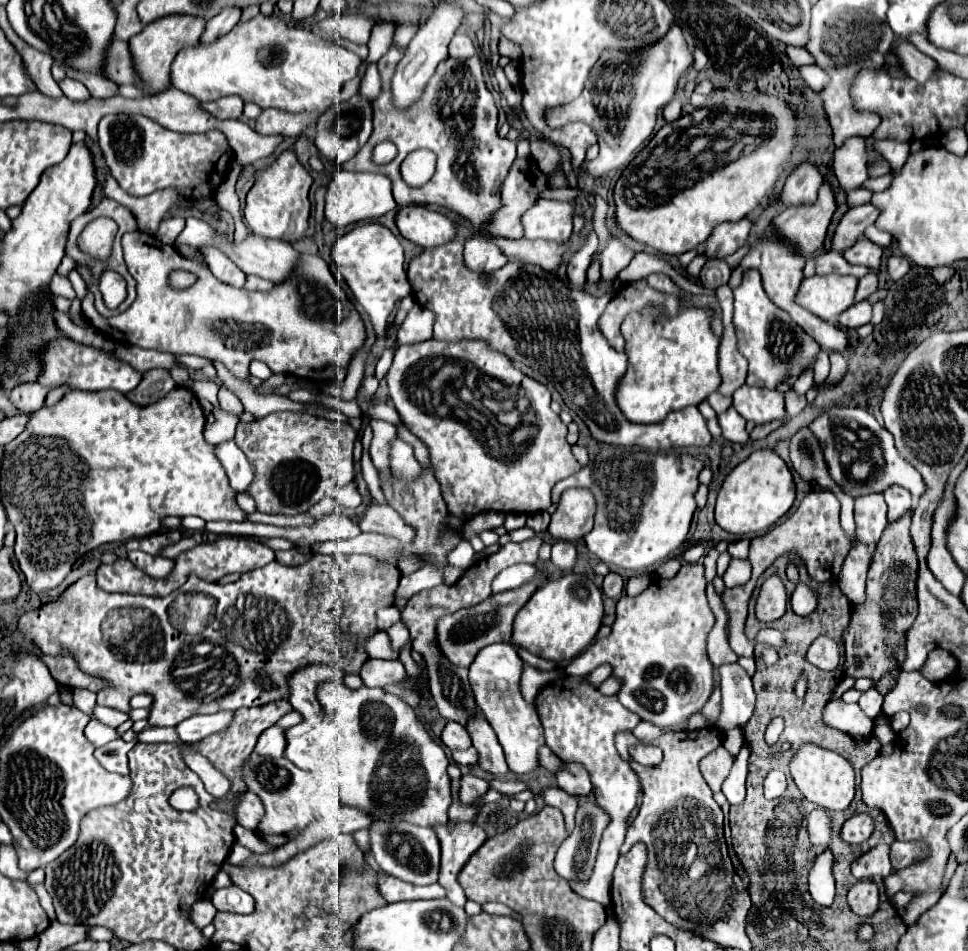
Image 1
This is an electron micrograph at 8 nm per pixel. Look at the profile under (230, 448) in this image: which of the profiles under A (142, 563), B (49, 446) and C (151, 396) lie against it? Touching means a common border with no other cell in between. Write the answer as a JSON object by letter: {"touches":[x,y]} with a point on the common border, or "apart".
{"A":"apart","B":{"touches":[224,470]},"C":"apart"}

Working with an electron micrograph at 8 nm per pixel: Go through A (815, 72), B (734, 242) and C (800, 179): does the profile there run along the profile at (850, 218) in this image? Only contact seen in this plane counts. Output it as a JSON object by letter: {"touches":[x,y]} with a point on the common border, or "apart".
{"A":"apart","B":"apart","C":"apart"}

